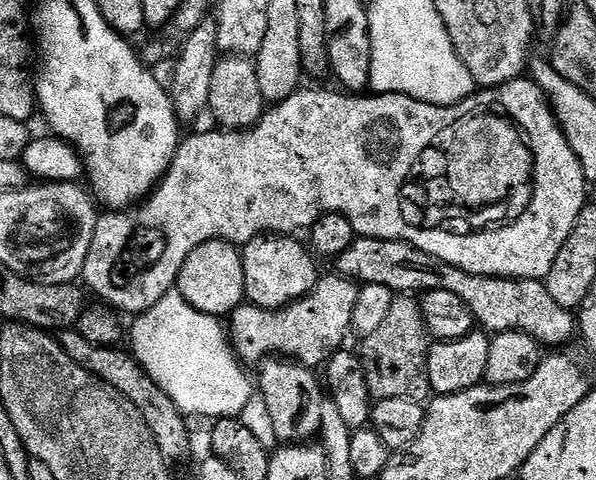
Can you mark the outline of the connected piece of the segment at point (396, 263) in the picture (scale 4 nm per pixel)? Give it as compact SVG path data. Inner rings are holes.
M360 236L354 237L351 248L336 258L335 270L358 284L386 285L401 296L417 296L426 290L455 292L471 308L476 325L493 334L522 330L545 348L561 348L564 342L572 340L573 334L575 338L574 311L555 304L544 281L535 278L489 278L485 274L472 274L406 242Z

